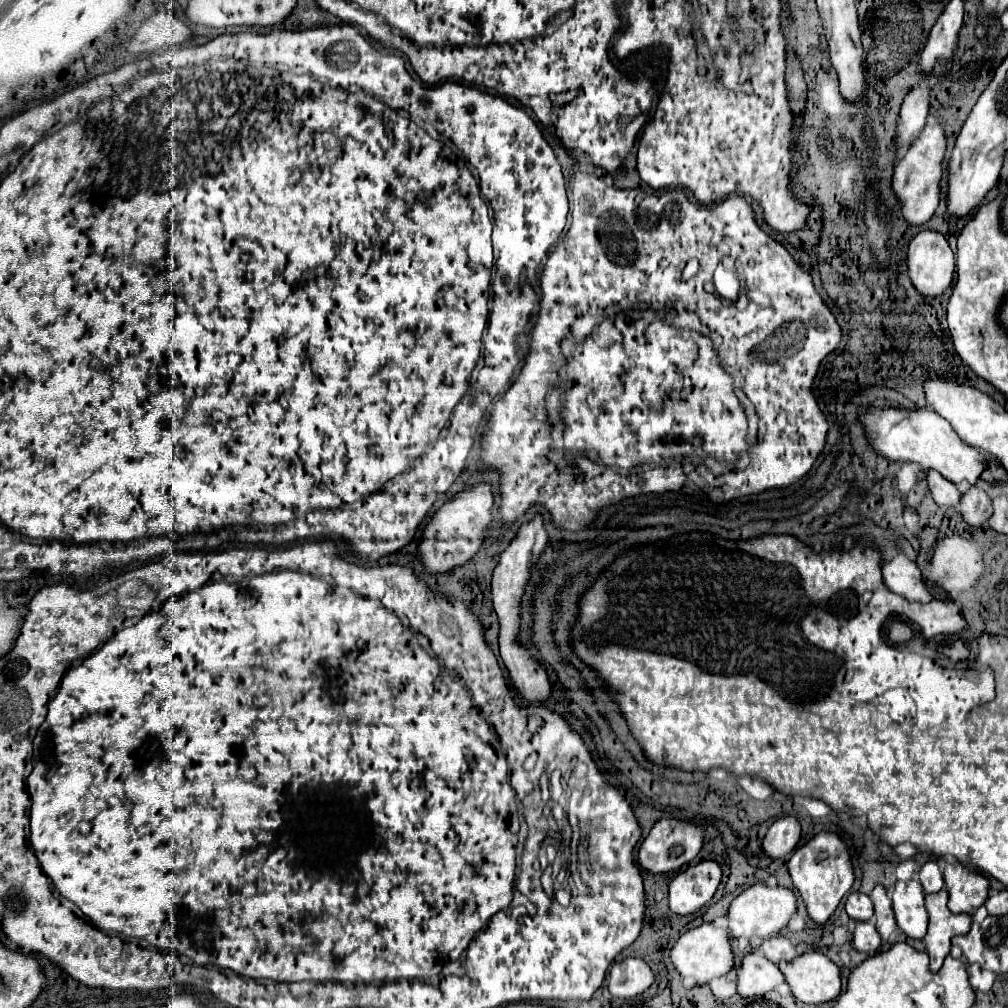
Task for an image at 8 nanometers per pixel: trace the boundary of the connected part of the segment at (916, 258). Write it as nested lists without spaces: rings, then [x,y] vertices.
[[[922,230],[908,246],[908,276],[914,288],[926,298],[938,298],[952,284],[954,252],[940,232]]]

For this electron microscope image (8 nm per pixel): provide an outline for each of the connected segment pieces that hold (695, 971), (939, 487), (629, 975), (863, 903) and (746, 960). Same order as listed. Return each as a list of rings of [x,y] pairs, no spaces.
[[[702,924],[698,928],[688,930],[686,934],[682,934],[676,940],[676,944],[670,950],[670,960],[682,978],[692,980],[696,986],[708,984],[712,978],[724,976],[734,964],[732,948],[730,948],[728,940],[730,940],[730,934],[726,930],[714,928],[712,924]]]
[[[930,470],[928,476],[928,486],[930,486],[930,494],[934,498],[936,504],[940,506],[958,506],[960,504],[960,496],[962,492],[958,490],[958,486],[954,486],[950,480],[944,480],[938,472]]]
[[[624,958],[622,962],[614,962],[608,972],[608,990],[614,998],[624,998],[624,1000],[634,998],[652,984],[654,984],[654,974],[652,974],[650,966],[640,958]]]
[[[860,892],[850,894],[846,900],[846,912],[854,920],[870,920],[874,916],[874,906],[872,906],[870,896],[860,894]]]
[[[752,952],[742,958],[738,978],[736,978],[736,992],[744,998],[750,996],[764,996],[766,992],[774,990],[778,984],[784,982],[778,966],[766,960],[762,954]]]

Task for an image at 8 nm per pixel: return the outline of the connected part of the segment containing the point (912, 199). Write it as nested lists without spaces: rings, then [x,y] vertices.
[[[928,124],[920,138],[912,144],[912,148],[906,150],[906,154],[898,160],[894,168],[892,178],[892,190],[900,202],[902,218],[910,226],[922,226],[926,224],[934,210],[938,208],[938,196],[940,196],[940,180],[942,180],[942,156],[946,150],[944,130],[940,124]]]

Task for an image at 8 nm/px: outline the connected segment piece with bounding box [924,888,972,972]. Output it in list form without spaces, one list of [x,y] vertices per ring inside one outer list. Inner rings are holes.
[[[942,888],[936,894],[926,894],[926,910],[930,916],[928,932],[924,936],[926,952],[930,956],[930,970],[938,972],[950,952],[950,940],[968,932],[972,918],[968,914],[952,914],[946,906],[948,892]]]

